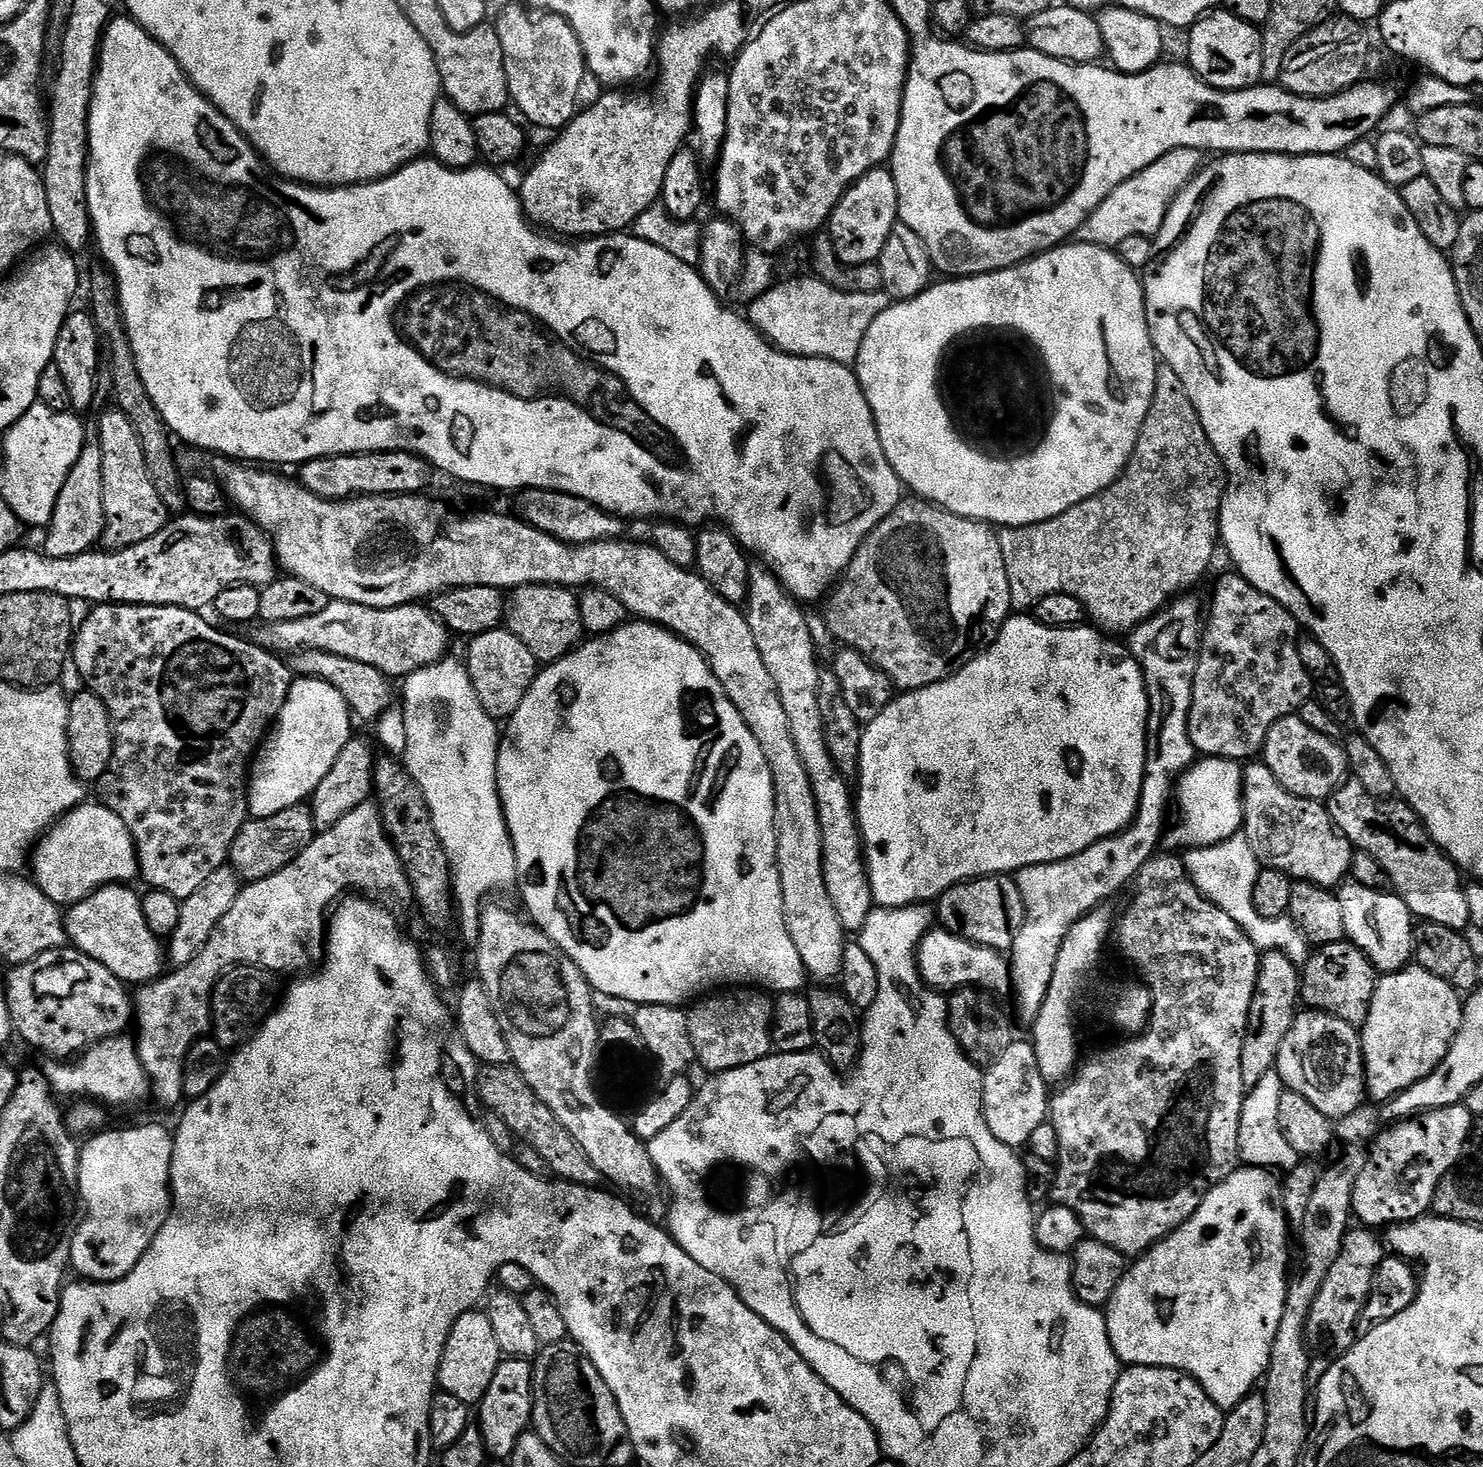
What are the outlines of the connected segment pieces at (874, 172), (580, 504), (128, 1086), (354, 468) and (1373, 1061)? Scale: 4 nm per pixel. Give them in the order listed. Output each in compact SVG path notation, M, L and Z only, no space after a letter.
M887 167L872 168L865 176L858 178L858 182L848 187L826 225L840 261L850 266L877 263L899 214L898 186L894 186L894 178Z
M525 488L517 496L520 497L516 500L517 510L515 511L519 519L567 544L618 540L625 535L625 521L621 517L613 516L612 513L594 506L594 502L586 502L586 498L578 498L574 494L555 492L545 488Z
M128 1034L112 1036L109 1040L93 1044L75 1062L61 1062L56 1058L45 1061L42 1064L42 1075L52 1085L53 1093L60 1098L80 1096L76 1098L87 1097L89 1101L99 1102L109 1109L136 1108L144 1099L149 1099L152 1090L152 1081L148 1079L140 1061L140 1051L136 1049L135 1039Z
M355 452L308 460L299 469L298 479L311 492L328 500L351 500L361 494L410 496L420 494L434 477L434 469L423 456L413 452Z
M1407 966L1399 972L1381 975L1374 990L1370 1014L1359 1029L1367 1095L1379 1102L1387 1102L1414 1086L1414 1082L1426 1078L1442 1058L1446 1058L1463 1023L1461 993L1438 978L1438 974L1430 974L1419 966Z

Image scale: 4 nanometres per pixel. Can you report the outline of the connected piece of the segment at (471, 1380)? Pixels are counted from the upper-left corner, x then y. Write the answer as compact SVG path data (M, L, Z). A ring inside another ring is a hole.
M480 1310L462 1314L462 1318L458 1318L450 1330L440 1359L440 1369L436 1375L439 1387L454 1394L454 1398L462 1398L462 1402L469 1406L479 1405L490 1386L490 1381L494 1379L501 1359L498 1338L494 1338L494 1326L490 1326L488 1315Z

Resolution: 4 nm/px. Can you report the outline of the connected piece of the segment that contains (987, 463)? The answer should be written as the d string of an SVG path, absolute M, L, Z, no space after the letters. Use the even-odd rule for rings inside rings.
M1065 242L1006 270L987 272L981 276L948 278L943 282L945 284L933 283L921 296L893 303L891 308L878 314L878 318L874 318L870 330L866 330L866 338L862 338L862 350L858 350L858 358L854 365L856 381L860 384L860 389L864 391L864 396L872 411L872 417L876 420L876 429L878 438L882 442L882 450L886 450L886 458L890 462L890 466L894 466L901 481L907 487L909 484L916 491L913 493L917 497L939 504L948 512L965 516L971 520L982 520L993 526L1009 528L1040 524L1044 520L1049 520L1070 510L1070 506L1078 506L1078 502L1109 488L1123 474L1125 466L1134 454L1138 434L1142 430L1142 422L1146 422L1146 414L1150 410L1150 402L1154 398L1154 386L1156 385L1158 357L1148 329L1146 306L1144 305L1144 286L1137 269L1126 266L1126 262L1122 262L1119 254L1111 248ZM976 324L1016 324L1016 328L1024 328L1024 332L1036 336L1040 348L1044 348L1044 356L1048 356L1048 364L1052 364L1052 372L1056 372L1056 380L1060 380L1060 388L1064 388L1064 392L1068 392L1067 398L1060 403L1060 416L1056 416L1056 428L1051 428L1034 450L1013 455L1011 458L1001 458L996 454L983 456L974 445L967 444L956 433L956 428L952 425L952 416L948 413L949 405L946 400L946 405L944 405L944 400L940 397L940 388L936 385L936 379L940 376L940 368L942 372L942 361L945 359L952 341L964 334L964 328L972 328Z

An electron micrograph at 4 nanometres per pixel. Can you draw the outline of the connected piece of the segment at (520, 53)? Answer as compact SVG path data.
M520 2L506 5L504 13L494 21L494 27L502 42L508 95L514 108L516 104L515 111L529 125L553 130L565 128L577 114L576 103L586 77L584 47L568 19Z

